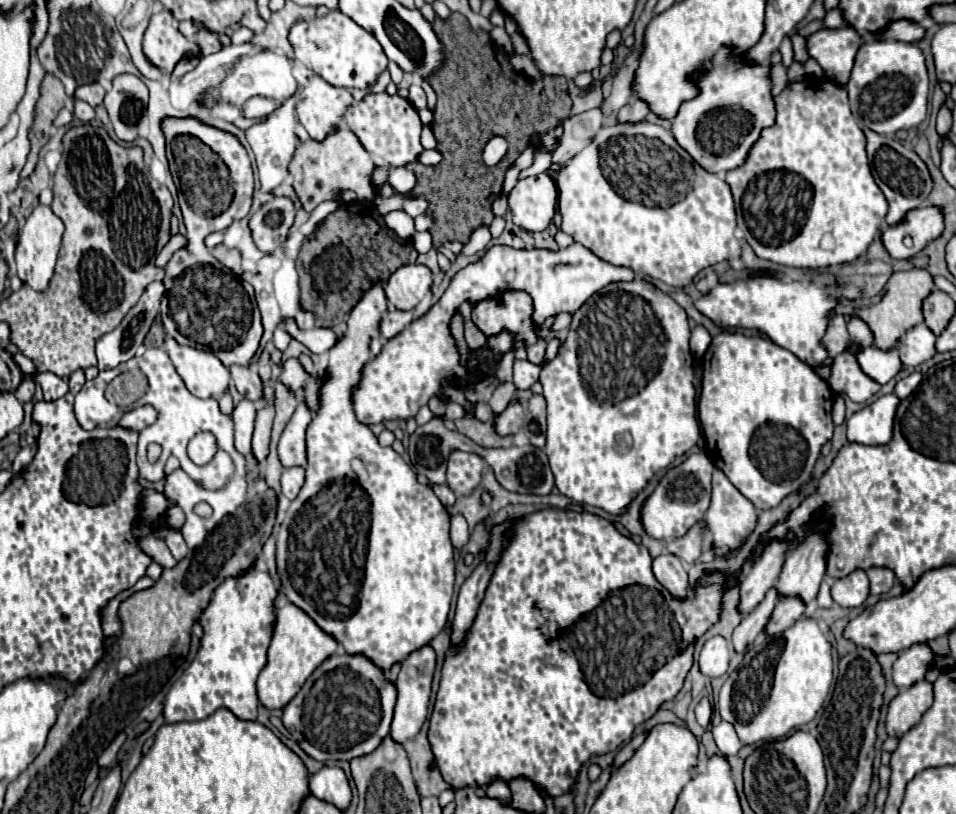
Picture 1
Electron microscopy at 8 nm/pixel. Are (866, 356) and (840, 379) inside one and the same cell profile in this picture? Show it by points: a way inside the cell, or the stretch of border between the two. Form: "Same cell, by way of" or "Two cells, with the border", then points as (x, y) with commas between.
Two cells, with the border (859, 347), (854, 358), (856, 358), (862, 374), (867, 375), (875, 383), (879, 383), (882, 386)

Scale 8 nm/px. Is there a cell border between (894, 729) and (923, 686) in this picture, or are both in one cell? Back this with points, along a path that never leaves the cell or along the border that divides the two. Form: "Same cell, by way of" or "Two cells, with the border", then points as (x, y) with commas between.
Same cell, by way of (911, 707)

